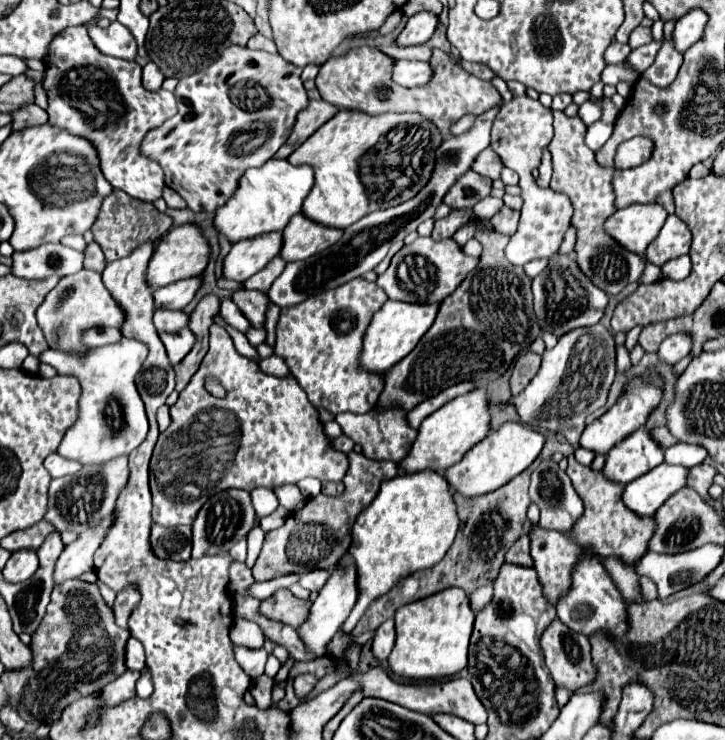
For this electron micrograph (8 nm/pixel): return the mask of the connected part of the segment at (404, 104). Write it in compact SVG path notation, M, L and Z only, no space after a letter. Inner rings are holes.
M359 46L351 48L341 56L331 56L325 64L319 66L319 74L315 78L315 86L323 100L335 104L337 108L353 108L367 114L383 114L383 112L419 112L427 120L431 120L443 136L447 136L451 122L457 122L463 114L483 114L493 106L503 102L501 94L491 82L479 80L473 74L465 72L457 62L451 60L439 48L433 48L429 64L433 68L433 78L425 86L403 88L391 82L391 58L383 56L377 48Z

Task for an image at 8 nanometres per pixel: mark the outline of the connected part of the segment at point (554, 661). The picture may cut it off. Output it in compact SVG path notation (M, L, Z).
M559 618L555 622L551 622L551 626L543 632L541 636L541 646L545 652L545 664L549 668L551 680L555 682L555 688L565 688L569 694L575 694L579 688L589 686L591 682L595 682L595 664L591 660L591 644L589 638L583 634L575 634L573 630L567 630L567 626L563 626L559 622Z

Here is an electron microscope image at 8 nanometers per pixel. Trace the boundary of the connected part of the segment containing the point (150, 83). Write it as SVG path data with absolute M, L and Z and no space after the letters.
M149 62L149 64L143 66L141 80L143 80L143 86L147 90L159 90L161 88L161 82L163 82L163 74L161 74L161 70L153 62Z

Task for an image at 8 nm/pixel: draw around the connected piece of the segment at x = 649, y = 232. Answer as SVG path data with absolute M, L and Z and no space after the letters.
M633 204L617 210L607 220L607 232L635 254L645 254L649 242L665 224L667 212L659 204Z

